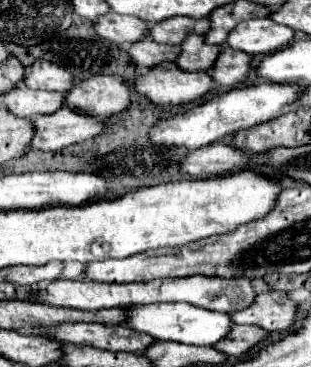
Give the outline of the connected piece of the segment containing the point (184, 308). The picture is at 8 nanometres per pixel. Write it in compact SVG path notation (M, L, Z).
M152 303L150 307L126 307L130 319L126 321L128 327L148 333L158 341L176 341L186 345L206 345L212 347L218 341L226 339L234 327L230 315L222 315L218 311L206 311L202 307L194 307L190 303Z

